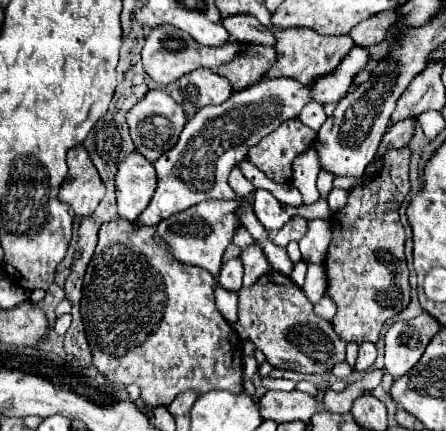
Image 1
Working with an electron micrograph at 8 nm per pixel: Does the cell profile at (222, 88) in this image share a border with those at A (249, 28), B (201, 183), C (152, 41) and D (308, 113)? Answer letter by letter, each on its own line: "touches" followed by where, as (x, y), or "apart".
A: apart
B: touches (215, 104)
C: touches (196, 69)
D: apart

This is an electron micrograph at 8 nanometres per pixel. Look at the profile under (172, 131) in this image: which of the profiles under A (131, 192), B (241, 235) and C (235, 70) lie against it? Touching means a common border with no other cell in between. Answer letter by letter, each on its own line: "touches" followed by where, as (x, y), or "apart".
A: touches (143, 155)
B: apart
C: apart

